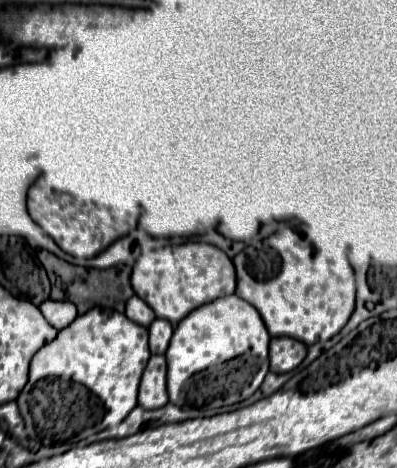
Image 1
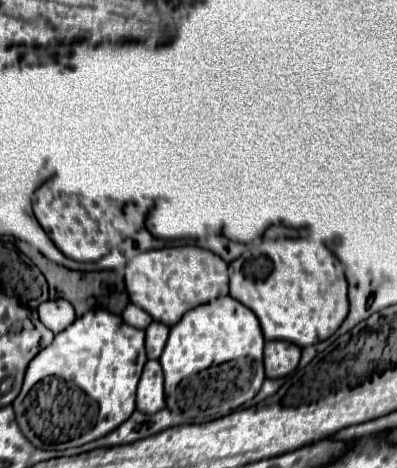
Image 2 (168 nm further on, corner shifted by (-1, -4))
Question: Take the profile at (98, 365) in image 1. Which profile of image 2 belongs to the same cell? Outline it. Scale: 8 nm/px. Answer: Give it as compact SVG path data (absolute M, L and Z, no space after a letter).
M101 307L88 311L77 318L71 328L55 334L55 340L29 362L23 388L13 400L17 424L27 440L43 450L67 450L93 442L123 424L135 410L135 390L147 362L143 344L143 330L125 324L121 316Z

